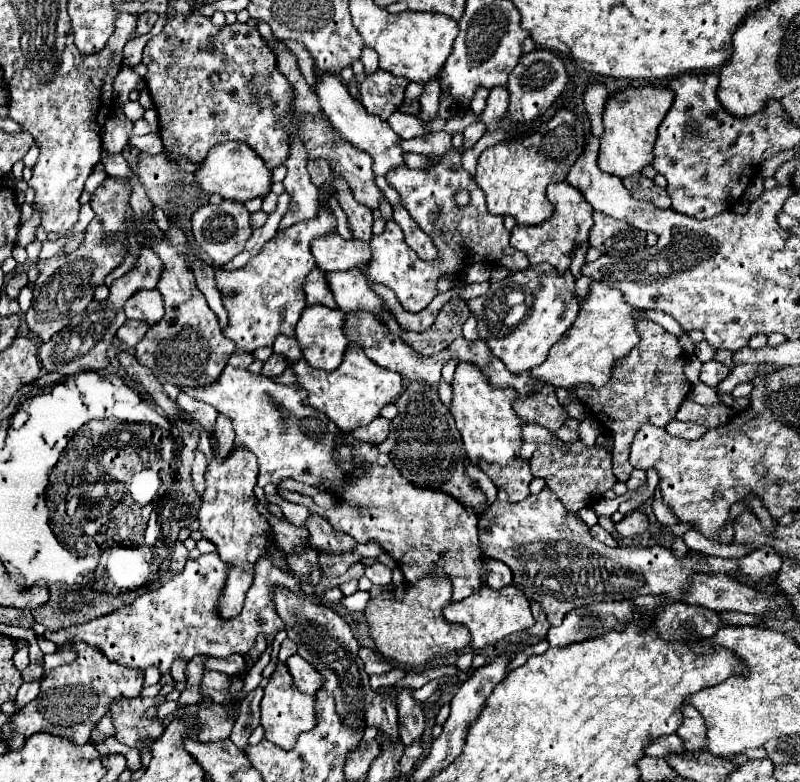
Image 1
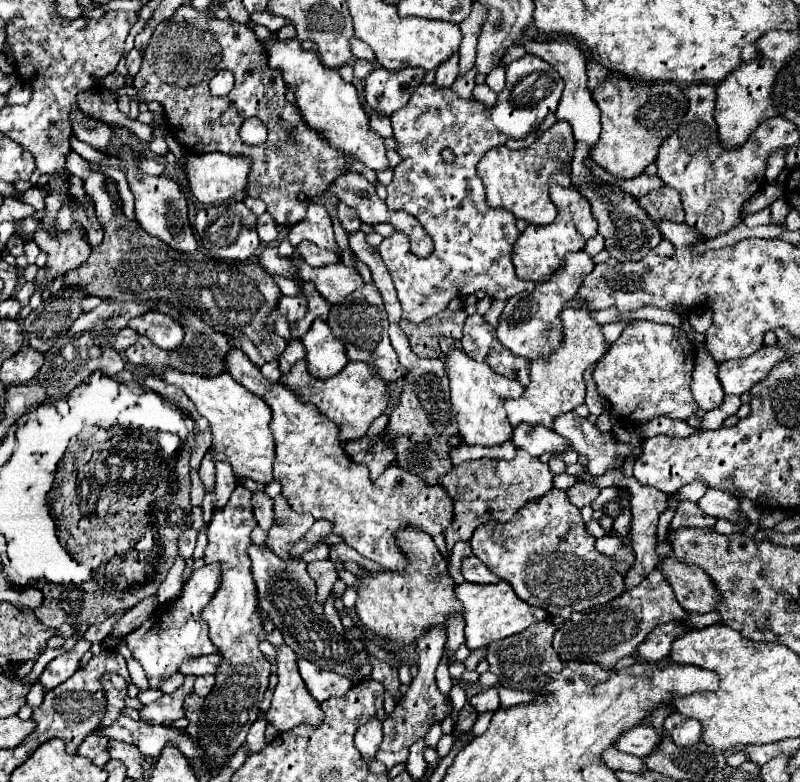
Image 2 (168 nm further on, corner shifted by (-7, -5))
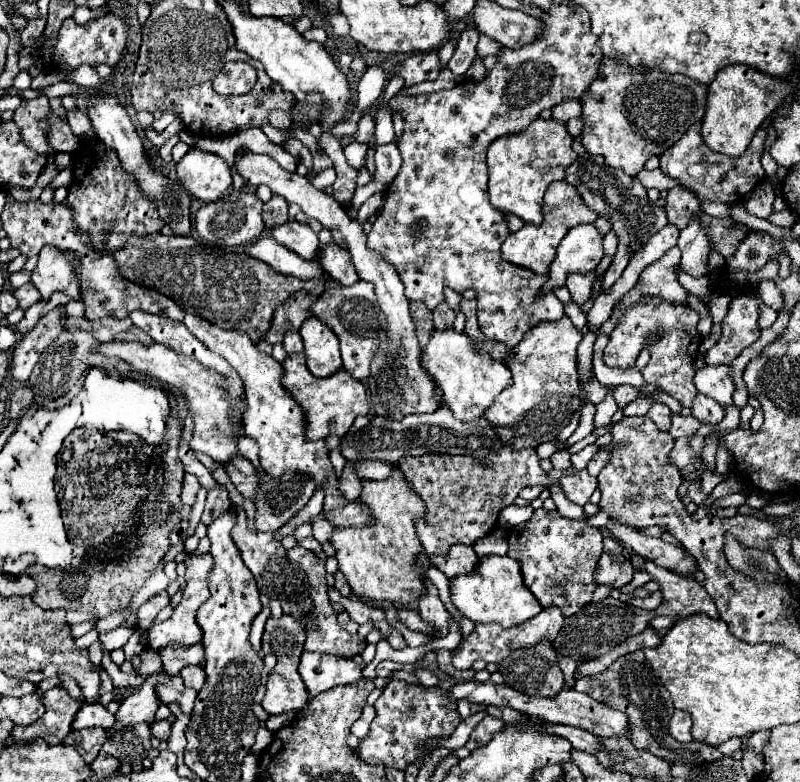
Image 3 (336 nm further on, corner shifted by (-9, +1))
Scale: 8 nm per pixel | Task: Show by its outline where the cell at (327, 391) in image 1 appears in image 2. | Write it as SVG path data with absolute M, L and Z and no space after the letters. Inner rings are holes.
M300 360L286 376L280 378L280 382L288 386L302 402L314 404L320 410L320 414L332 420L340 428L342 442L360 440L362 436L366 436L370 424L380 414L384 414L384 410L388 408L388 400L390 400L388 382L382 380L380 374L376 374L376 370L372 370L372 366L366 362L348 362L344 370L332 376L330 380L318 380L310 376L306 360Z

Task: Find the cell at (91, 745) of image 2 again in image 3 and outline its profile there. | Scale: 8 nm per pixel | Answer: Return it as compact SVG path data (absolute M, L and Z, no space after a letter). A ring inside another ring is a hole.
M84 728L84 730L72 730L62 744L74 746L84 758L84 762L90 764L98 756L104 742L106 742L106 734L102 728Z

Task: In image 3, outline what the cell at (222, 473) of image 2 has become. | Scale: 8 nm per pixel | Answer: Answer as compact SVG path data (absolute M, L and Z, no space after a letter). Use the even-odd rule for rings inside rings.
M224 486L216 488L214 492L208 492L208 500L206 500L206 508L204 508L204 514L202 514L202 524L212 524L218 516L222 516L224 512L230 510L230 500L228 500L228 492Z

